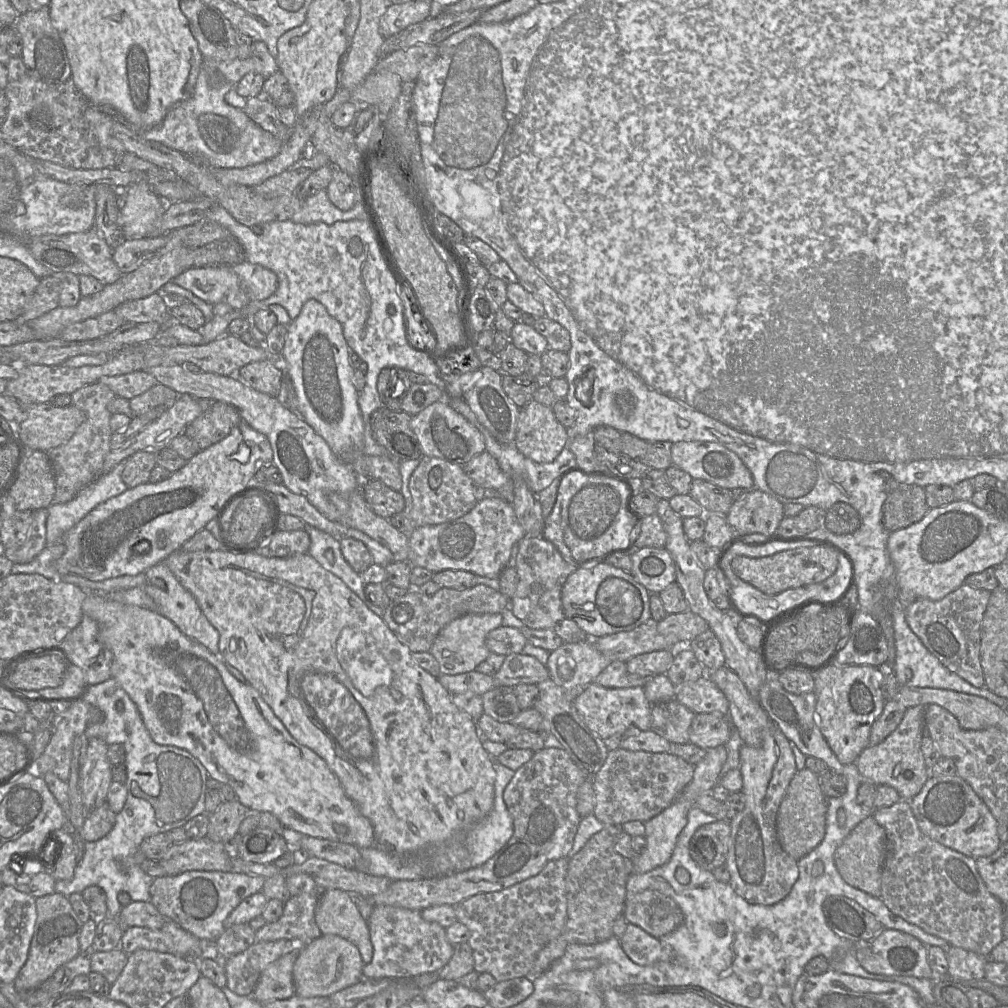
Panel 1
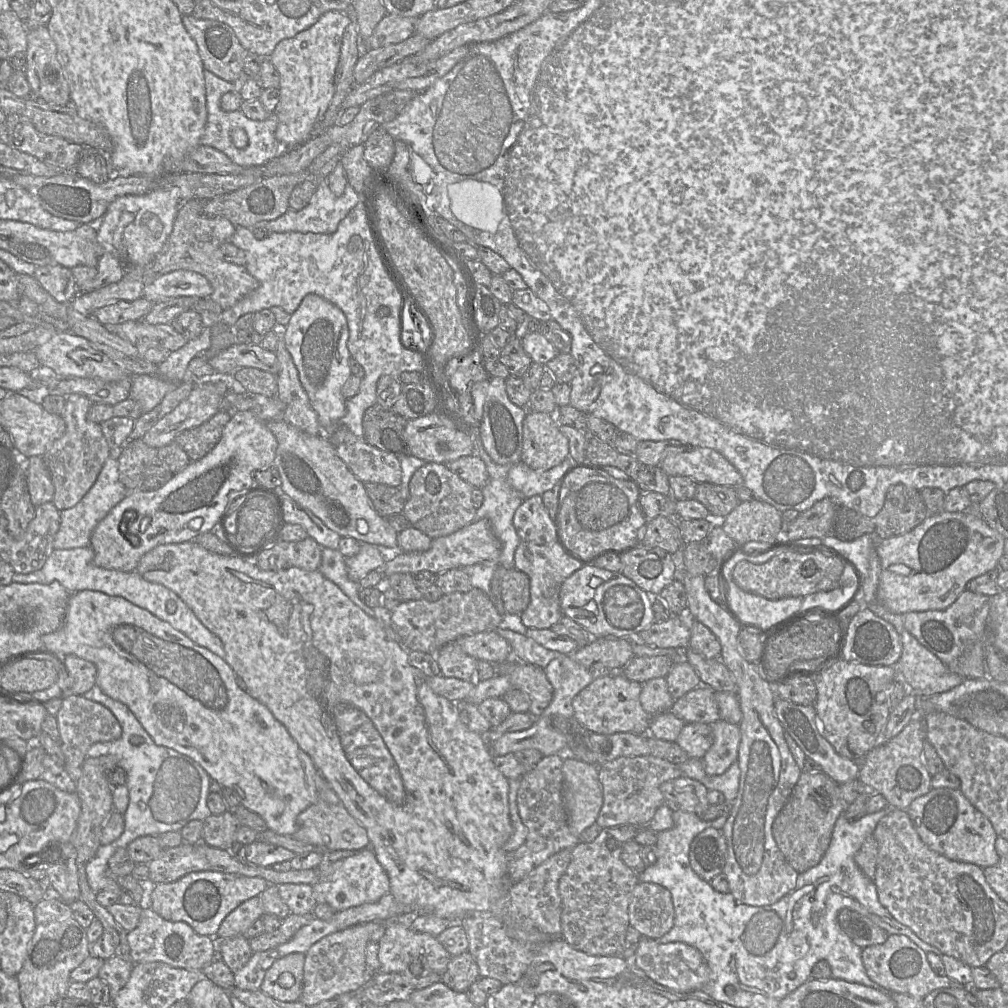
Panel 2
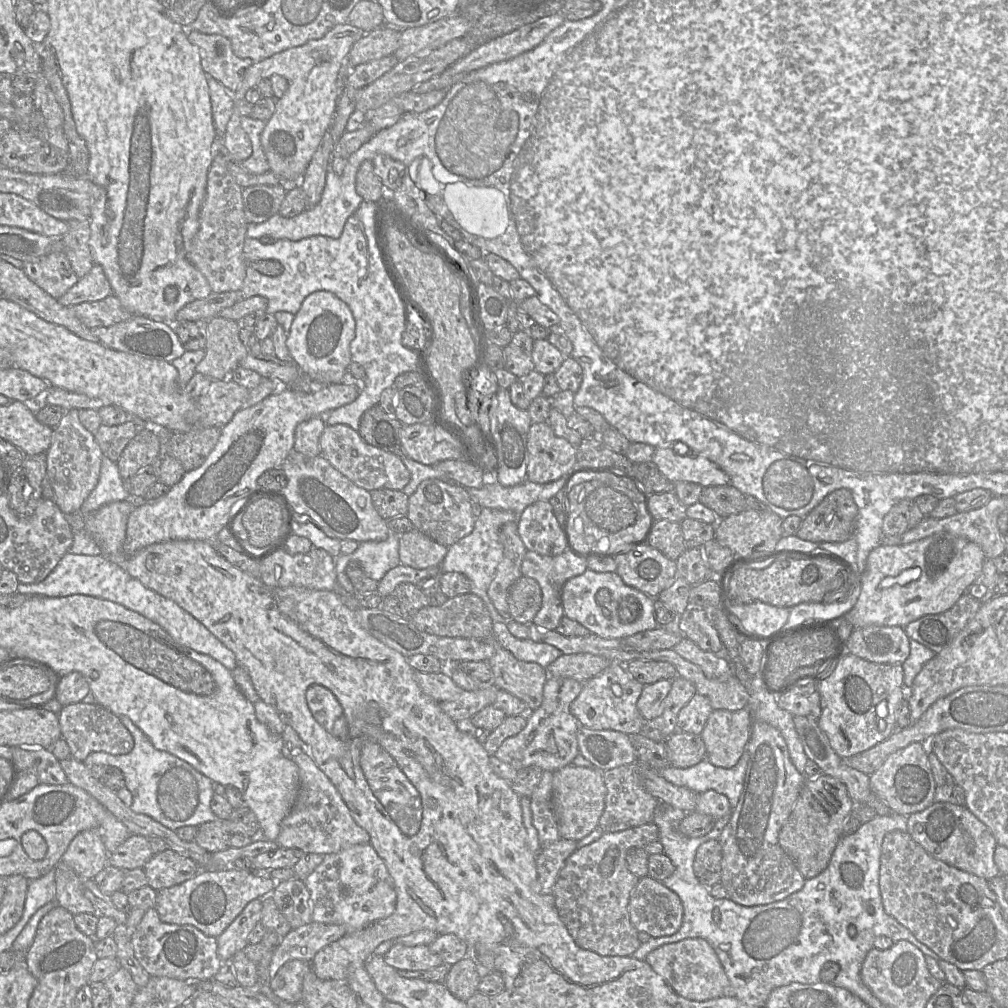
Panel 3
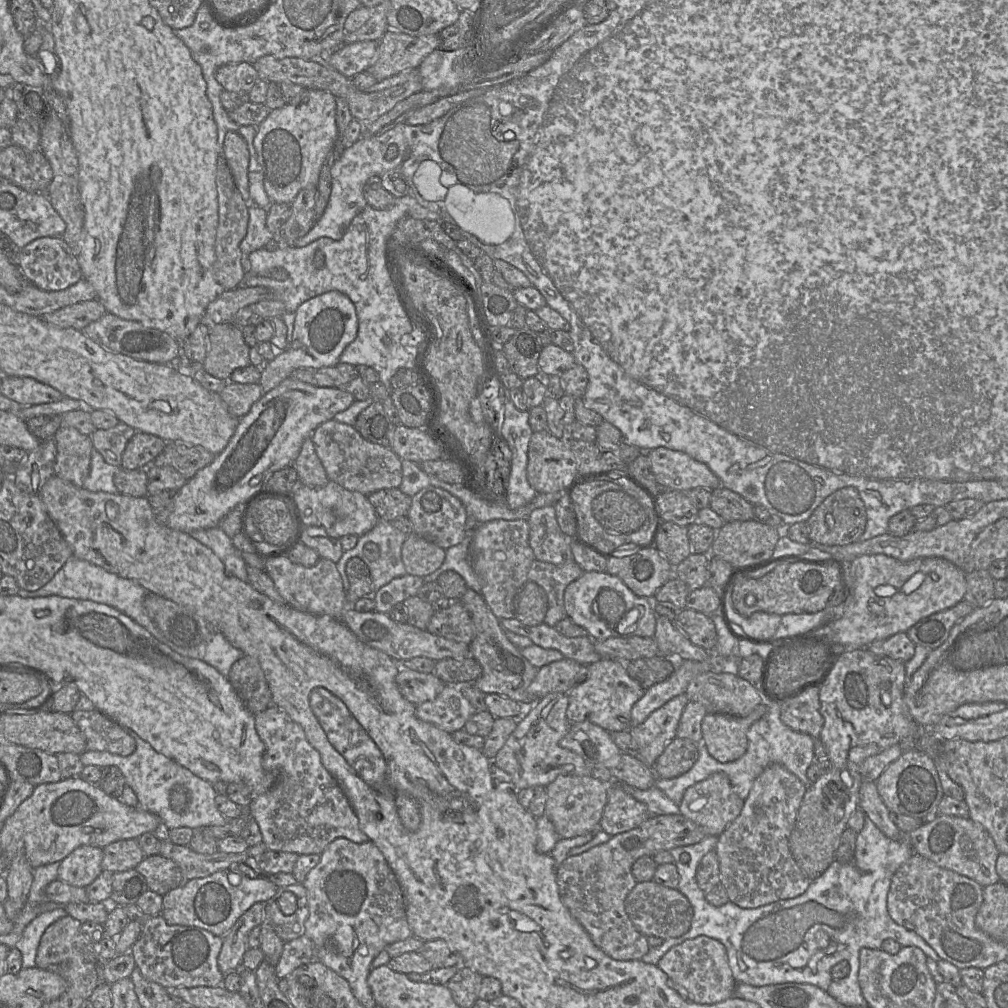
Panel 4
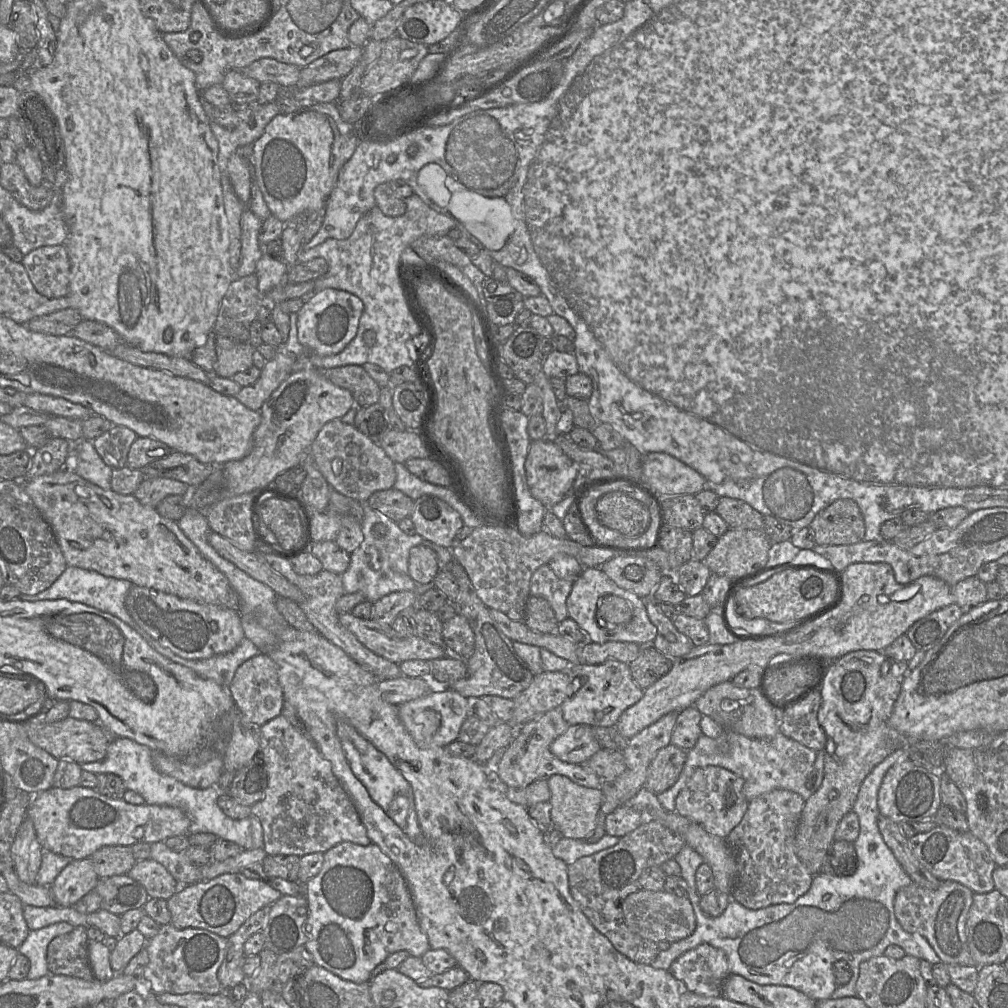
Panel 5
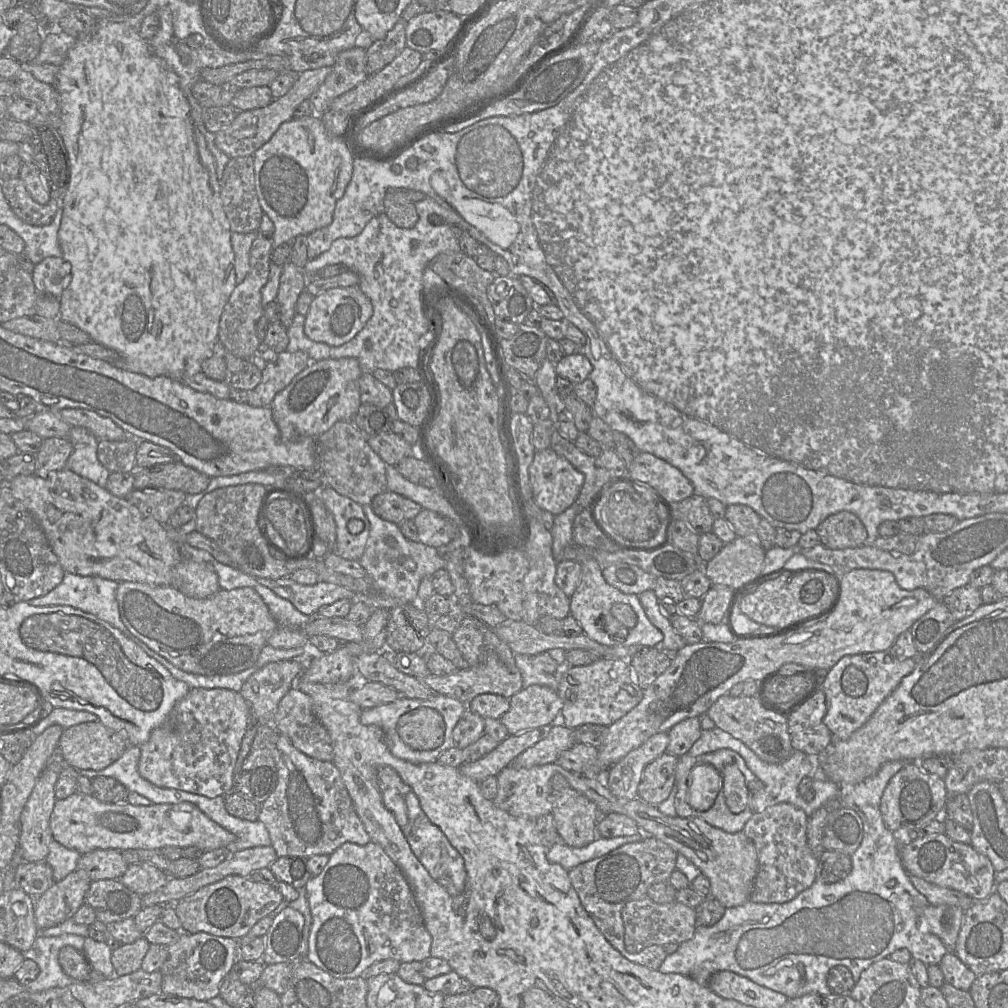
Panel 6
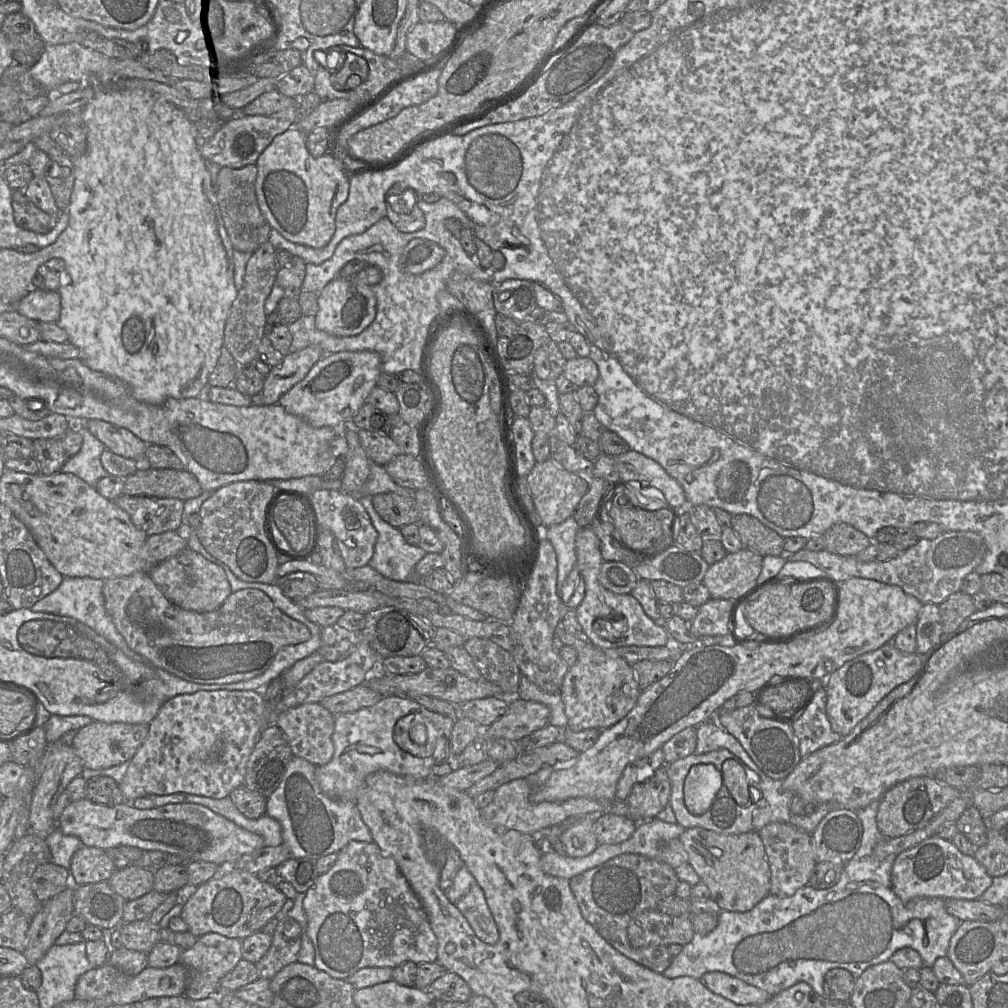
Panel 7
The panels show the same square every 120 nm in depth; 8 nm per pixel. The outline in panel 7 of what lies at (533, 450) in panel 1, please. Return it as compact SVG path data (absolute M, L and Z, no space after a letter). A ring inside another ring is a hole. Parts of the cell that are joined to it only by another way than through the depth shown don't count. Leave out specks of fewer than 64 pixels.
M552 458L536 462L527 475L535 511L544 527L560 524L573 516L580 500L587 492L587 483L578 475L567 471Z

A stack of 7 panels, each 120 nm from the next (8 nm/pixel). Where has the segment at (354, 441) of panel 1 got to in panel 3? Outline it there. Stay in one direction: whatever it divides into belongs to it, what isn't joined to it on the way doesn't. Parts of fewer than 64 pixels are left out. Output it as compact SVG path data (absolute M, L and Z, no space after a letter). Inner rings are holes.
M316 291L305 298L295 315L286 346L301 372L316 386L339 384L352 362L349 347L355 331L349 306L331 292Z

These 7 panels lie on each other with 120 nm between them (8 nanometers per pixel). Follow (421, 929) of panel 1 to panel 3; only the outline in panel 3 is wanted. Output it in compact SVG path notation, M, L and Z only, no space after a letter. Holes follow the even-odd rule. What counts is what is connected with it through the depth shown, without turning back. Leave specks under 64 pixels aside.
M393 942L383 958L397 970L428 970L444 964L443 959L433 953L428 945L405 946L398 942Z

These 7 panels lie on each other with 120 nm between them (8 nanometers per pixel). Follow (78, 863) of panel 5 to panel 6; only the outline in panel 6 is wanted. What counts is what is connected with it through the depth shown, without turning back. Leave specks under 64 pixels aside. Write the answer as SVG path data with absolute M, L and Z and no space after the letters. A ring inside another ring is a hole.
M74 870L55 882L41 896L34 897L34 916L38 930L55 927L71 919L84 903L92 881L82 870Z

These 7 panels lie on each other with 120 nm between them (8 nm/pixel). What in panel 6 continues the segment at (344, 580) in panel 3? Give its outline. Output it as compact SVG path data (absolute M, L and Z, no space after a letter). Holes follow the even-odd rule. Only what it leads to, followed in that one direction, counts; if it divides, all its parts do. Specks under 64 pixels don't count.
M370 504L362 505L364 514L370 523L370 533L359 564L365 569L366 576L377 594L357 595L357 601L368 605L372 610L392 609L411 602L418 602L418 589L425 577L431 577L440 569L445 569L446 560L438 555L437 548L425 545L420 541L411 541L404 537L399 526L377 516ZM400 557L410 557L416 564L413 571L406 570L400 562Z

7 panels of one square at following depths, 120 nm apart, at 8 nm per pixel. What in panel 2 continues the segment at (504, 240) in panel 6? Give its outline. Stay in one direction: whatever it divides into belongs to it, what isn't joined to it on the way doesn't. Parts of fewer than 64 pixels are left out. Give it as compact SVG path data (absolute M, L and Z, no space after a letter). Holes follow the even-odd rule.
M470 179L450 184L447 191L451 211L458 220L477 230L498 230L508 208L496 186Z

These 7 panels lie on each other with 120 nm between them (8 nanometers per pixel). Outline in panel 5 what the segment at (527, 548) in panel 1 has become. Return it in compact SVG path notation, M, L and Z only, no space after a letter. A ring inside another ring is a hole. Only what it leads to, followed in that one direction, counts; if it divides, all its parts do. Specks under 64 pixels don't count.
M548 564L541 565L532 574L530 595L546 599L552 607L558 623L568 617L566 600L573 581L558 578Z

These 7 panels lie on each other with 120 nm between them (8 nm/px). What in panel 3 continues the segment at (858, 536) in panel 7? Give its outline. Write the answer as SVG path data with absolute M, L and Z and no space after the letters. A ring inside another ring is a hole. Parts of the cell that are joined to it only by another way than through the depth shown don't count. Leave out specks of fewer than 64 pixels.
M835 490L802 518L796 536L818 543L847 541L854 537L857 515L858 507L851 491Z

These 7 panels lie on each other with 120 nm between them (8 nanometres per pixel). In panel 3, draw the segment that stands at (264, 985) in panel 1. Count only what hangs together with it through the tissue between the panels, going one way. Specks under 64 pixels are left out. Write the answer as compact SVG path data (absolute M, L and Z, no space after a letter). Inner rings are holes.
M291 960L282 965L270 980L272 991L281 999L297 1003L302 997L302 983L310 964L304 960Z

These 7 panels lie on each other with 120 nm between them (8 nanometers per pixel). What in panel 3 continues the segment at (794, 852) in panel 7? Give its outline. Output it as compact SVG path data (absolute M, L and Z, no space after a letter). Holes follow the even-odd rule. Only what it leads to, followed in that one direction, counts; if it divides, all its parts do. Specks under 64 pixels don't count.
M753 721L746 750L748 762L743 790L718 840L722 849L720 882L727 891L727 897L745 906L756 906L780 901L800 890L806 881L795 862L780 846L778 835L790 816L807 778L799 773L792 763L787 745L780 732L765 722Z

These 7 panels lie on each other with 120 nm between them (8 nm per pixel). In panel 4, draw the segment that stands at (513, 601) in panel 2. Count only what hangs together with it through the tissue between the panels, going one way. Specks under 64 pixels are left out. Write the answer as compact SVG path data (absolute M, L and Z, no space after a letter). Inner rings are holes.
M527 581L514 599L514 616L527 626L544 622L548 610L548 598L544 589L532 581Z

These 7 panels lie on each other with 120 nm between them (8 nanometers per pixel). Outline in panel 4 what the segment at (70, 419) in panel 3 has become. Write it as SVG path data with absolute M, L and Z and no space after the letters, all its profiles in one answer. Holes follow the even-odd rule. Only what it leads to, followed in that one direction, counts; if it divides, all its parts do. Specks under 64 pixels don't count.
M60 426L53 437L56 448L54 476L83 487L90 472L92 438L76 428Z

